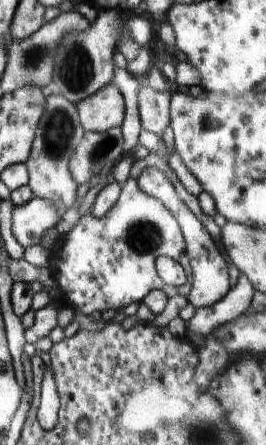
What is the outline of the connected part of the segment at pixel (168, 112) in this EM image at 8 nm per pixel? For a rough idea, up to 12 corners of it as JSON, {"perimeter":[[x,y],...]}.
{"perimeter":[[140,89],[144,131],[162,137],[172,125],[172,95]]}

